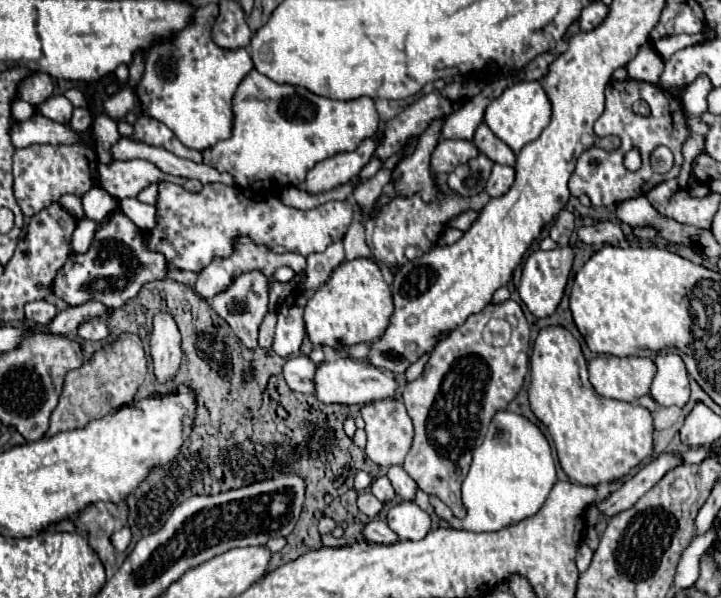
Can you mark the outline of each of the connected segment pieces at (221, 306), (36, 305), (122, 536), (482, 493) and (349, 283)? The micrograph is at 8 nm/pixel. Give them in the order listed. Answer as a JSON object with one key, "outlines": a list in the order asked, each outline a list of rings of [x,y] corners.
{"outlines":[[[[252,271],[252,273],[244,273],[240,277],[234,279],[234,283],[218,293],[214,299],[212,299],[212,307],[214,311],[232,327],[232,331],[238,335],[238,339],[244,343],[244,347],[248,347],[250,351],[254,351],[258,347],[258,327],[264,319],[264,315],[268,313],[268,299],[266,299],[266,291],[268,291],[268,283],[266,283],[266,277],[258,271]]],[[[32,301],[32,303],[26,303],[26,307],[24,307],[24,319],[38,323],[38,325],[50,323],[50,319],[54,319],[54,315],[56,315],[56,307],[48,301]]],[[[122,527],[120,531],[116,531],[112,537],[110,537],[116,553],[124,553],[126,547],[130,545],[130,529],[128,527]]],[[[498,411],[488,427],[482,445],[474,451],[470,471],[462,483],[462,501],[468,511],[466,519],[456,519],[452,511],[436,497],[430,497],[430,503],[438,517],[456,529],[468,529],[476,533],[498,531],[534,515],[546,501],[546,495],[554,483],[556,467],[544,433],[518,413]]],[[[358,257],[340,263],[332,271],[330,279],[308,299],[304,307],[306,333],[314,345],[330,345],[340,351],[342,345],[378,339],[378,335],[386,331],[392,311],[394,305],[390,299],[390,287],[382,277],[380,265],[372,259]]]]}

